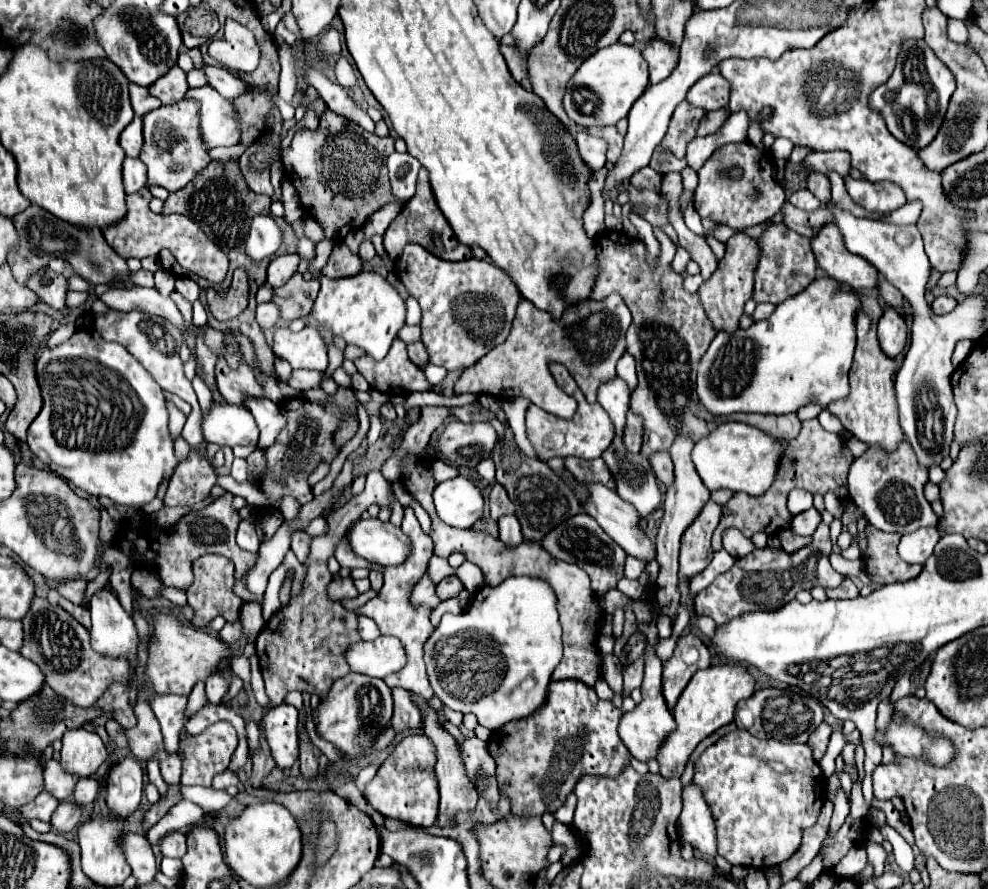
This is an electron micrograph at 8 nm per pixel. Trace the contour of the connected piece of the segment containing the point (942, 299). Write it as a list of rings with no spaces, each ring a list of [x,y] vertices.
[[[939,295],[939,297],[935,297],[935,301],[931,303],[931,307],[933,307],[933,311],[935,311],[937,315],[951,313],[951,311],[955,309],[955,305],[957,305],[957,301],[955,301],[953,297],[947,297],[947,295]]]

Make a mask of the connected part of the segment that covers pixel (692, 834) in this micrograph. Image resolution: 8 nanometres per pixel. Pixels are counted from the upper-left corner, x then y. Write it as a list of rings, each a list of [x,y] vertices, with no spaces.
[[[693,783],[683,789],[683,811],[679,817],[679,833],[687,843],[693,845],[693,849],[697,849],[707,859],[717,857],[715,823],[701,791]]]

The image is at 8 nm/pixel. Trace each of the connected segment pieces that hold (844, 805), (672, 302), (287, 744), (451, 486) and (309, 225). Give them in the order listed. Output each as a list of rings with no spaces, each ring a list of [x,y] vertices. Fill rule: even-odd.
[[[843,789],[837,793],[837,799],[835,799],[835,809],[833,809],[833,817],[831,817],[831,825],[829,825],[829,833],[831,837],[837,835],[837,831],[841,829],[841,825],[845,823],[849,815],[849,803],[847,803],[847,797],[843,793]]]
[[[653,229],[661,243],[661,257],[655,269],[649,269],[645,261],[645,245],[621,231],[605,231],[597,237],[599,253],[599,279],[591,293],[591,299],[604,299],[609,293],[619,293],[633,315],[633,323],[627,331],[627,351],[637,361],[639,385],[631,393],[631,411],[643,415],[643,447],[645,457],[657,451],[669,451],[679,433],[699,441],[709,435],[705,419],[699,417],[701,401],[695,391],[697,369],[703,353],[715,337],[711,321],[703,313],[699,293],[689,293],[683,287],[683,275],[671,267],[675,245],[661,231]]]
[[[281,703],[267,711],[265,721],[265,737],[271,747],[273,759],[279,769],[287,769],[295,763],[299,755],[297,743],[297,715],[299,711],[293,705]]]
[[[457,475],[433,491],[435,509],[443,523],[457,529],[471,529],[483,513],[483,497],[473,481]]]
[[[311,217],[303,219],[303,231],[305,231],[305,237],[311,239],[313,243],[319,243],[325,239],[325,231],[323,231],[323,225]]]

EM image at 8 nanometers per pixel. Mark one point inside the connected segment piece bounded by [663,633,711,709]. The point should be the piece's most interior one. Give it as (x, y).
(690, 655)

